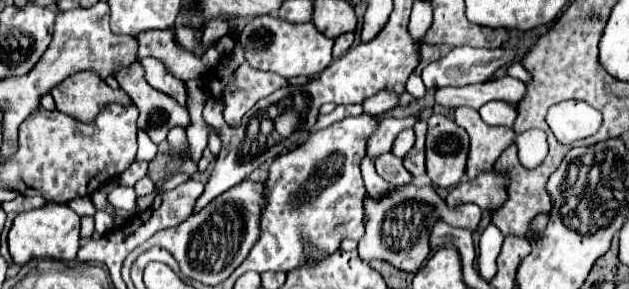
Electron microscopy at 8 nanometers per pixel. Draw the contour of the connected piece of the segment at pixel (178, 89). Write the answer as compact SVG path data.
M143 58L141 62L143 62L143 68L147 68L147 80L151 80L151 86L171 94L179 104L185 106L185 100L187 100L185 82L169 74L169 70L157 58Z

